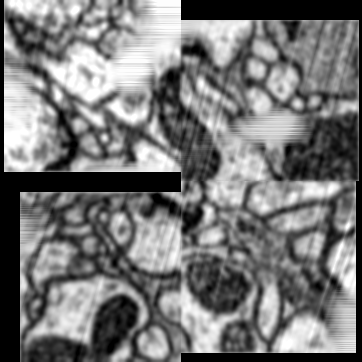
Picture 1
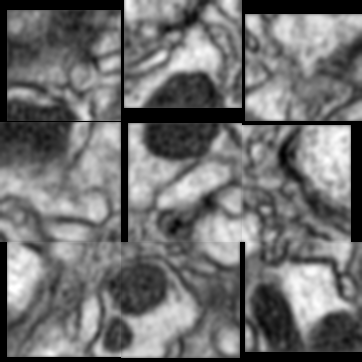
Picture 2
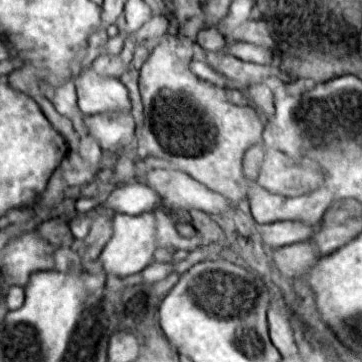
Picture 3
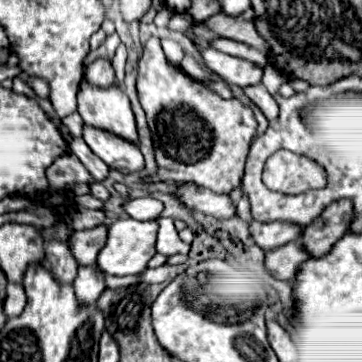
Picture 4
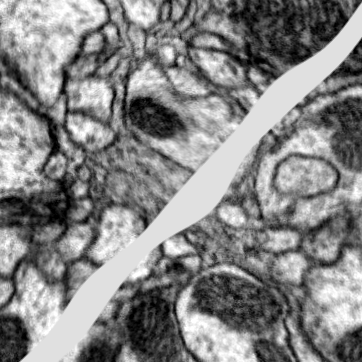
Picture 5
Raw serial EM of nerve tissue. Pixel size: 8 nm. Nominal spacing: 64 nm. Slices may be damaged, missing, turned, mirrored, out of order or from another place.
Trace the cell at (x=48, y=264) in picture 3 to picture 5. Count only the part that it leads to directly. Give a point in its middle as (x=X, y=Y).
(x=2, y=250)

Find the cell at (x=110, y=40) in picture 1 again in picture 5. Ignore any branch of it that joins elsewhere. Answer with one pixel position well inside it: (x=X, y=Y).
(x=83, y=68)

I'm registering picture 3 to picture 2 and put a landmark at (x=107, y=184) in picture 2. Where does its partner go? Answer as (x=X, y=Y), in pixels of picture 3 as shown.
(x=254, y=183)

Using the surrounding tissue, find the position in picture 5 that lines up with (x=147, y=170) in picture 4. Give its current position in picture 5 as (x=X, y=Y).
(x=110, y=137)

